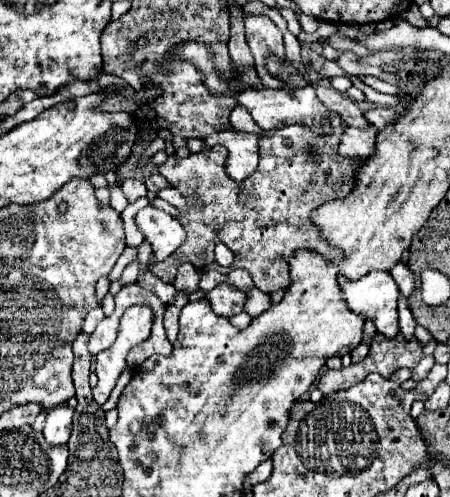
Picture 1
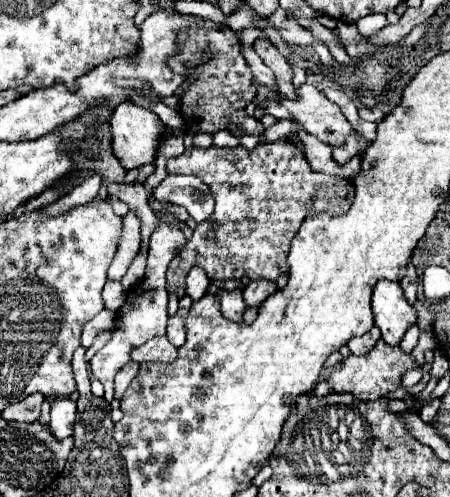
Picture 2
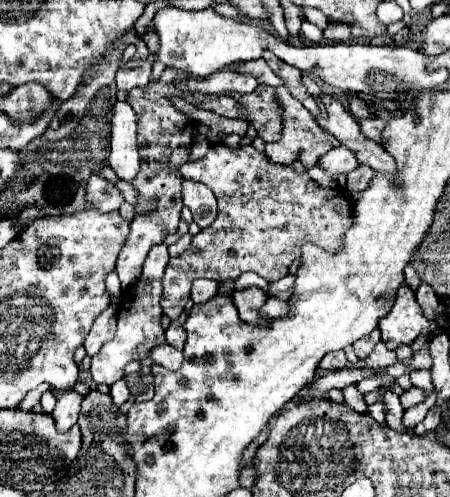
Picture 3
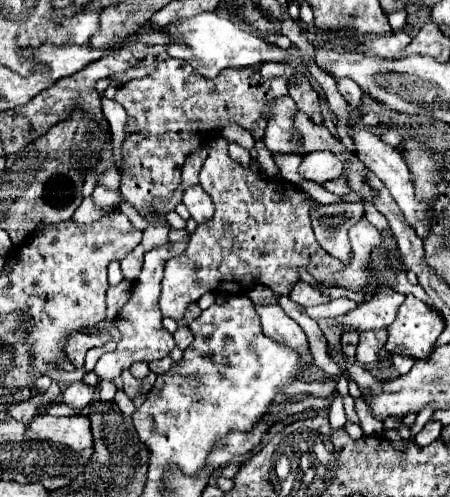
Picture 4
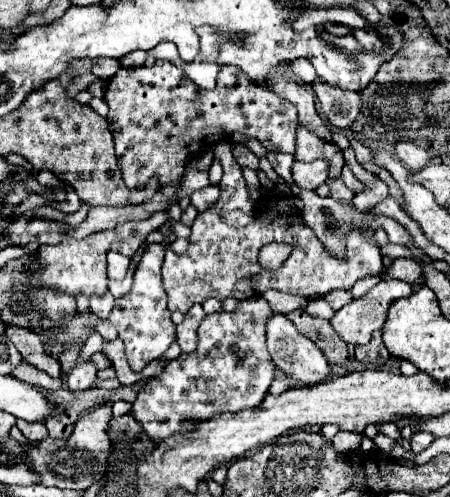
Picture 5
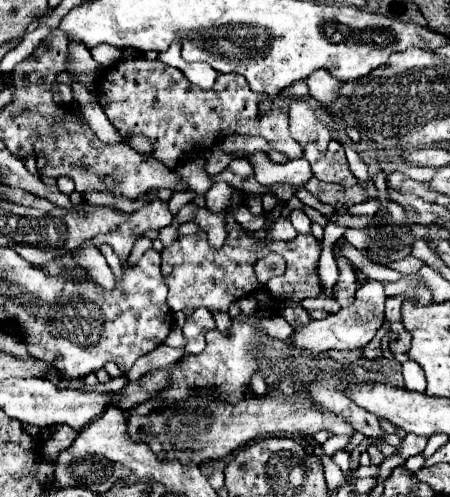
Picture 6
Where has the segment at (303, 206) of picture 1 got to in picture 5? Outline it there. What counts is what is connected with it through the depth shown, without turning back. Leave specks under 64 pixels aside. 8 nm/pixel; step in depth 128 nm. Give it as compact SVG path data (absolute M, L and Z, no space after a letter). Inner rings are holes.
M220 142L212 146L212 154L220 160L224 174L218 184L220 198L206 212L198 214L192 224L190 246L186 254L166 252L166 260L162 264L162 282L168 294L168 310L186 314L188 308L196 302L204 302L206 298L254 298L264 290L274 288L286 294L296 296L312 296L326 294L332 290L352 290L352 286L370 276L378 276L382 272L382 256L372 238L368 238L362 230L354 230L346 236L346 262L336 260L332 254L324 250L318 238L314 238L312 228L308 228L298 214L290 206L288 198L262 198L252 200L246 180L240 172L236 158L232 156L232 144ZM268 242L286 242L292 246L290 256L278 270L266 270L258 262L258 252Z

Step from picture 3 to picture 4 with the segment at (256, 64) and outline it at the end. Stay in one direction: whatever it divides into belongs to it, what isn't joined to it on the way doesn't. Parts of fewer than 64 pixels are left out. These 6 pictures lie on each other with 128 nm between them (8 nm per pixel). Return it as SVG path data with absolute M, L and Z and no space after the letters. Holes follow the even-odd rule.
M168 58L160 62L158 68L140 78L130 80L116 92L116 102L128 112L128 140L124 144L124 172L120 192L122 196L148 220L148 228L142 232L140 244L120 260L124 280L136 282L142 268L142 256L156 246L168 242L170 226L166 216L156 216L150 212L154 200L168 200L180 186L180 168L188 154L192 154L202 134L224 126L228 122L238 122L254 138L262 138L266 130L266 118L262 118L262 104L270 98L288 94L284 80L264 78L258 68L226 68L220 76L204 80L184 60Z

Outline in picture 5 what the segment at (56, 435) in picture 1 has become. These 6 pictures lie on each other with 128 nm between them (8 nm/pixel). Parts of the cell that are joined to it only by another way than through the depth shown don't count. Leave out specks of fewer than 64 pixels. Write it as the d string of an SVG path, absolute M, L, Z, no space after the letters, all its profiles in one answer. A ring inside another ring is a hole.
M78 358L76 368L66 378L66 382L68 382L70 392L84 392L84 390L96 388L96 368L94 368L94 364Z

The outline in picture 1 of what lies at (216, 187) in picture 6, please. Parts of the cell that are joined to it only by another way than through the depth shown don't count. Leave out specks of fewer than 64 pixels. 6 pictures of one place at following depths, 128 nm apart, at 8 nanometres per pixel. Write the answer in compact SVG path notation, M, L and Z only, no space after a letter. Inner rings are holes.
M154 172L154 174L150 174L146 180L144 180L144 184L146 184L146 188L148 188L148 192L158 192L160 188L166 188L166 186L170 186L168 184L168 180L164 180L164 176L160 176L160 172Z

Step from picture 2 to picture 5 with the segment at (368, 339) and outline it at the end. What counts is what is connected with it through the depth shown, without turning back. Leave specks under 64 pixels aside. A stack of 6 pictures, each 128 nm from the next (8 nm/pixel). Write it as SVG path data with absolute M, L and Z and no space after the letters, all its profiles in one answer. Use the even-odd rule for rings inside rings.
M374 332L372 340L368 344L356 346L356 358L360 362L366 364L374 364L374 366L384 366L386 360L390 358L388 348L384 348L384 340L382 340L382 332Z

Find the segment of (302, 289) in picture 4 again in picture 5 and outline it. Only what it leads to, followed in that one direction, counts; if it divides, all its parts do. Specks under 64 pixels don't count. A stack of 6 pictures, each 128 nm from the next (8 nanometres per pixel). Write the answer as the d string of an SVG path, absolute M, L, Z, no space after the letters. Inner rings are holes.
M336 290L336 292L328 292L322 296L324 302L328 302L328 306L332 310L340 310L342 306L350 304L352 302L352 294L350 292L344 292L344 290Z

